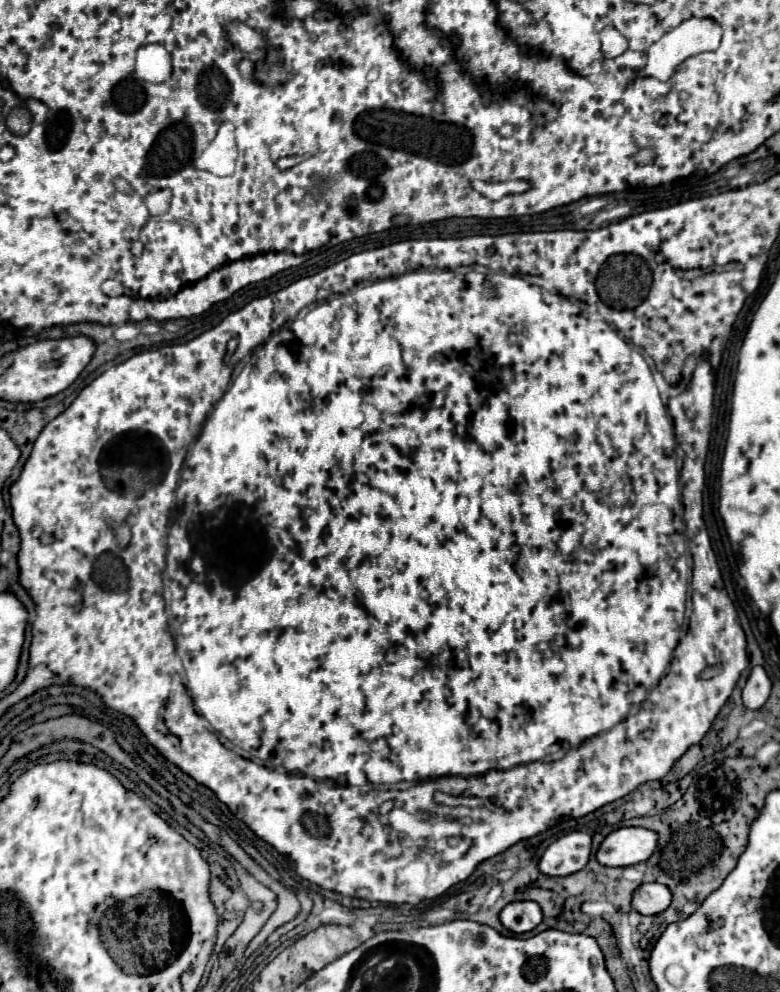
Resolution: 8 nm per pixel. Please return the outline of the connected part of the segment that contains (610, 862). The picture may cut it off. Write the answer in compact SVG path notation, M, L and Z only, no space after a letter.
M618 828L610 832L600 848L596 860L602 866L632 866L644 862L656 848L658 834L646 828Z

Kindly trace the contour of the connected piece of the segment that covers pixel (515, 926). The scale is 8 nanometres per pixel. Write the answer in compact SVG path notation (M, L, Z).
M514 902L502 908L500 922L514 934L530 932L542 922L542 910L534 902Z

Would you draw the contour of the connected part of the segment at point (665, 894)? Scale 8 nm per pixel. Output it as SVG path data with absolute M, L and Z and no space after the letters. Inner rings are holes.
M642 884L632 894L632 910L636 910L638 914L644 914L644 916L660 914L662 910L668 908L670 900L672 900L672 894L666 886Z

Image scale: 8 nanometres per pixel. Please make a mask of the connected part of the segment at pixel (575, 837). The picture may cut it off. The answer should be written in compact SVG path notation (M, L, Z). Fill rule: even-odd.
M568 832L552 842L538 862L546 876L568 876L582 870L590 858L590 836L586 832Z

